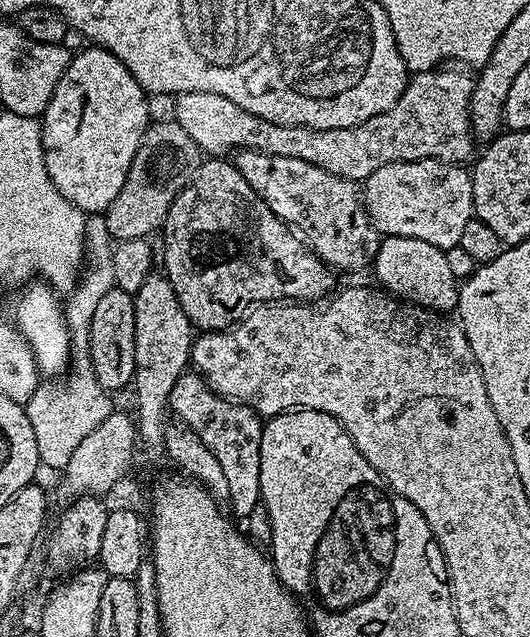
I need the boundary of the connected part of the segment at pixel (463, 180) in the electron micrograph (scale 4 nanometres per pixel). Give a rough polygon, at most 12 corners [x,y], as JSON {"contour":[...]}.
{"contour":[[458,163],[382,165],[362,183],[381,236],[446,252],[474,218]]}

